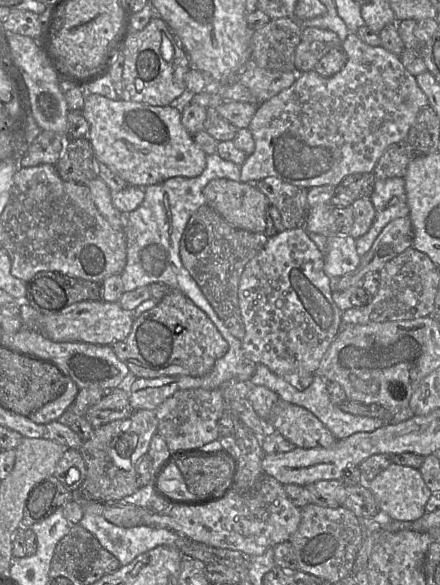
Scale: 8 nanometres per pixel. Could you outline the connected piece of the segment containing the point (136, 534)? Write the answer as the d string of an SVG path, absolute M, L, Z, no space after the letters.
M86 513L79 522L99 543L113 554L121 566L157 546L176 546L178 534L167 528L146 525L119 527L101 515Z

